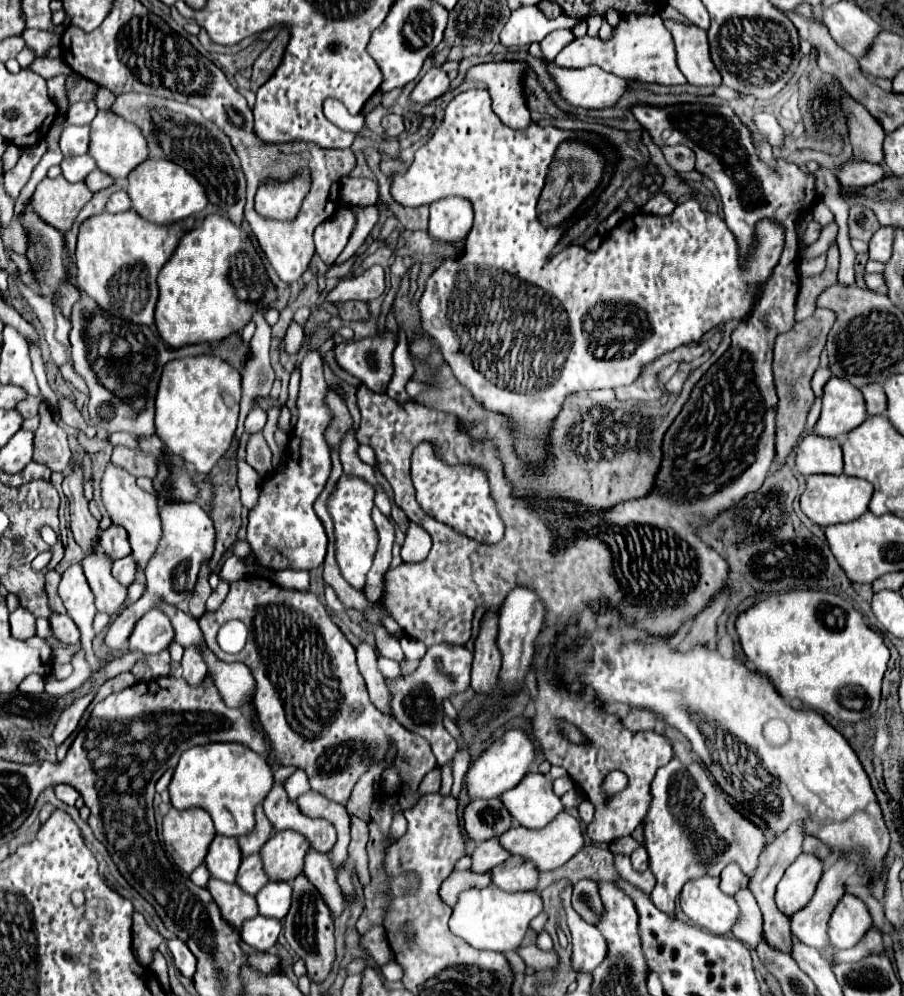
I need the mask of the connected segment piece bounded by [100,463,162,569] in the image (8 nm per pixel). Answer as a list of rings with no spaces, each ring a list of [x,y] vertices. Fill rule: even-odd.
[[[108,463],[106,473],[100,481],[100,489],[102,489],[102,503],[106,513],[110,515],[114,525],[120,525],[128,531],[128,541],[132,547],[132,555],[136,559],[136,563],[142,563],[142,569],[146,567],[150,555],[156,551],[158,539],[160,539],[160,517],[158,517],[158,499],[146,491],[142,491],[136,485],[136,479],[126,475],[126,471],[118,471],[118,467],[114,467],[112,463]]]

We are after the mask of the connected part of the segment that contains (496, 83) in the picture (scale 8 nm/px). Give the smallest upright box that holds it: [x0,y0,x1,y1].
[468,61,530,127]

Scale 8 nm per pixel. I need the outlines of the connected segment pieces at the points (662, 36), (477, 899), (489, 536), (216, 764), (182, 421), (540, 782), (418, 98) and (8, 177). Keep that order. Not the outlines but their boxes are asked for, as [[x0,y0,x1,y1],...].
[[554,15,686,85],[450,885,542,953],[412,443,504,545],[168,743,272,837],[156,355,240,473],[500,773,564,829],[410,67,450,105],[3,141,46,200]]

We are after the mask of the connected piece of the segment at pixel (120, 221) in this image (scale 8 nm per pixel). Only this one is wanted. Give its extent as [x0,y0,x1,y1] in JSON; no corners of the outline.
[74,209,194,325]

